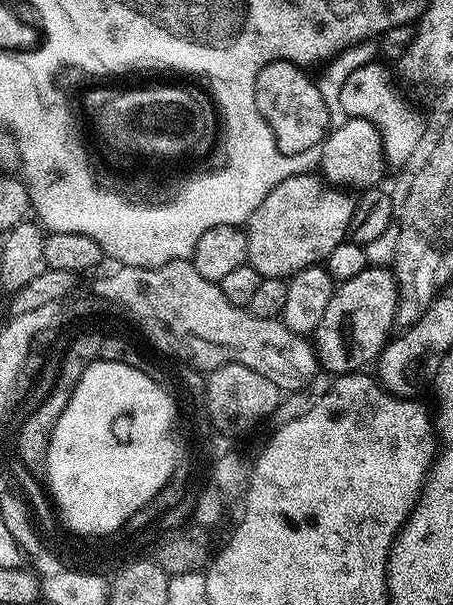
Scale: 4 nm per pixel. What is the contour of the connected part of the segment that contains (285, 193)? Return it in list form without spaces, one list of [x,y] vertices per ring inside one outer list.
[[[309,172],[307,174],[296,174],[292,178],[282,180],[282,184],[278,184],[270,193],[268,193],[268,195],[265,196],[262,200],[262,204],[258,204],[256,211],[253,212],[247,220],[246,233],[248,235],[248,262],[265,278],[283,279],[287,279],[289,276],[297,274],[300,270],[306,269],[307,266],[323,263],[330,256],[330,252],[334,252],[334,248],[338,248],[338,244],[345,241],[350,216],[354,212],[355,207],[356,203],[351,193],[345,192],[339,188],[329,188],[315,173]]]

